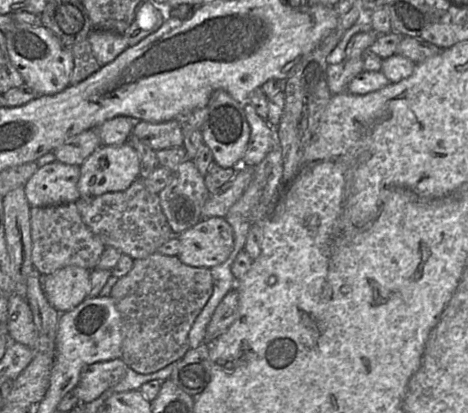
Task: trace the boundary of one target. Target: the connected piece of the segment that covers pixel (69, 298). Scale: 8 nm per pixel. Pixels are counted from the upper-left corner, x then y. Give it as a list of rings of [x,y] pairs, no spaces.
[[[66,266],[42,279],[49,304],[61,315],[80,305],[89,295],[91,270]]]

